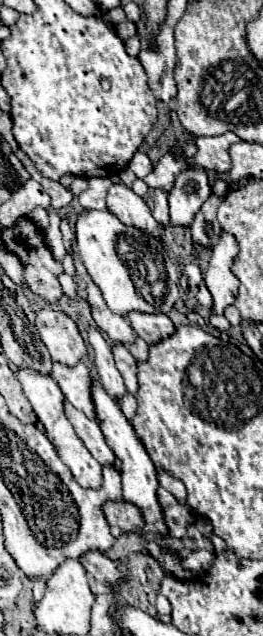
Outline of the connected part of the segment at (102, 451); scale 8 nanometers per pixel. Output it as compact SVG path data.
M65 401L65 415L69 419L69 423L73 425L77 437L85 443L85 447L89 449L89 453L101 463L101 465L109 465L115 461L115 455L113 451L107 447L105 439L103 439L103 433L99 429L99 423L97 421L91 421L87 419L79 409L75 409L71 403Z

